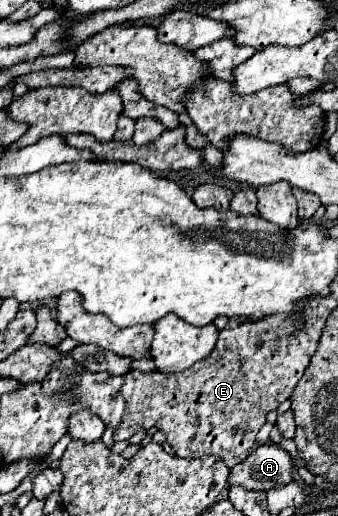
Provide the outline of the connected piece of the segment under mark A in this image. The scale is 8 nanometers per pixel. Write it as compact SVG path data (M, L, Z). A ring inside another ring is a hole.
M264 442L244 462L230 470L228 484L268 492L290 484L294 480L292 470L294 464L290 454L272 442Z

